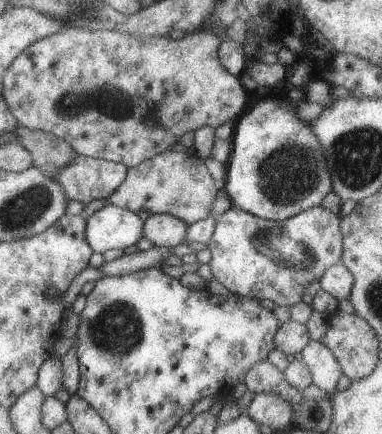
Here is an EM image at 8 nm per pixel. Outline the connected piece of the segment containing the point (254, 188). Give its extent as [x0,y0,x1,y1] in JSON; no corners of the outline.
[224,99,331,221]

